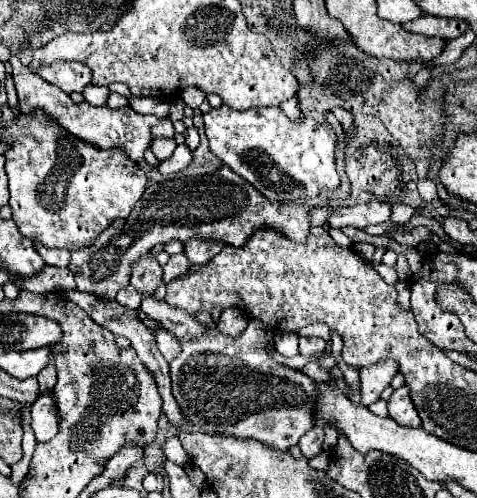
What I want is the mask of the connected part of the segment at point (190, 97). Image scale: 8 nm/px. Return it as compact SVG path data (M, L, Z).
M190 86L190 88L184 88L184 90L182 90L182 100L184 100L186 104L190 104L192 108L198 108L198 106L206 100L206 92Z

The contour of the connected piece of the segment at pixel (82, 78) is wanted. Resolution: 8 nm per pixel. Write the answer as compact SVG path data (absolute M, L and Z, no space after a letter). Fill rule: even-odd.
M54 62L38 72L46 82L56 84L64 92L82 92L92 82L92 70L82 62Z

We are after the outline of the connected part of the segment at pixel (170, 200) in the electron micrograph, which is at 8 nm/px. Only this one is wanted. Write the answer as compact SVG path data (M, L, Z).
M228 166L208 176L164 180L146 188L124 228L108 228L90 248L71 251L68 268L74 272L78 290L92 292L102 298L114 298L118 290L130 284L130 264L156 244L166 244L174 238L186 242L200 236L210 240L222 238L230 246L240 246L254 230L264 226L278 228L292 240L302 242L310 230L306 216L308 210L310 208L296 204L272 206L250 182L232 172Z

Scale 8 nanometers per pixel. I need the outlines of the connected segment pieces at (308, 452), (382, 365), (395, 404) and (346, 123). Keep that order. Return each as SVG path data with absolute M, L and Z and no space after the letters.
M314 426L310 432L306 432L298 442L302 456L304 458L316 456L322 450L322 440L324 440L324 428L322 426Z
M386 358L360 370L360 396L364 406L370 406L380 398L382 390L392 382L394 374L398 374L398 368L398 360Z
M400 386L394 390L394 394L388 400L388 412L390 412L390 418L394 418L398 424L406 424L414 428L420 426L420 418L410 398L408 386Z
M334 108L332 112L334 112L334 116L340 120L342 128L346 130L346 136L350 136L350 132L352 132L352 116L350 116L350 112L346 112L344 108Z

